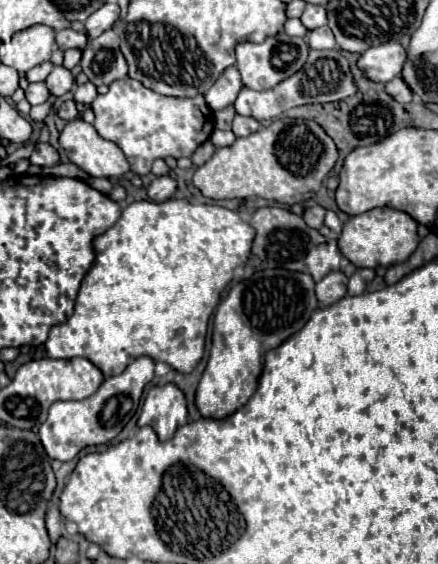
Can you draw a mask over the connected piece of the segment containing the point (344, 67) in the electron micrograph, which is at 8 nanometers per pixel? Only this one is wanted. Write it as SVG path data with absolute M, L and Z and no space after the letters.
M310 50L306 66L302 66L302 70L298 70L298 74L292 74L290 78L286 78L284 82L280 82L278 86L274 86L270 90L256 92L250 88L242 88L234 102L234 108L236 108L236 114L252 116L262 122L262 120L272 120L294 106L302 106L302 104L310 104L310 102L318 102L318 104L338 102L338 100L354 94L354 90L356 90L356 86L350 76L350 64L338 50Z

